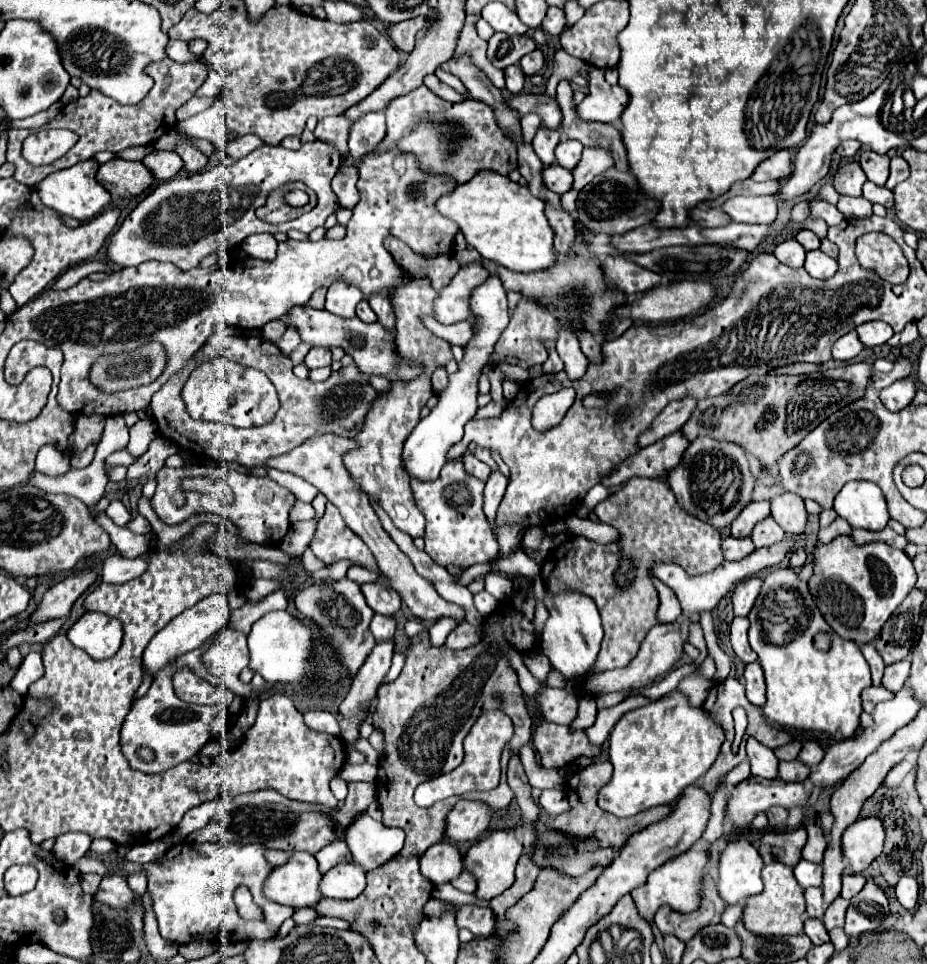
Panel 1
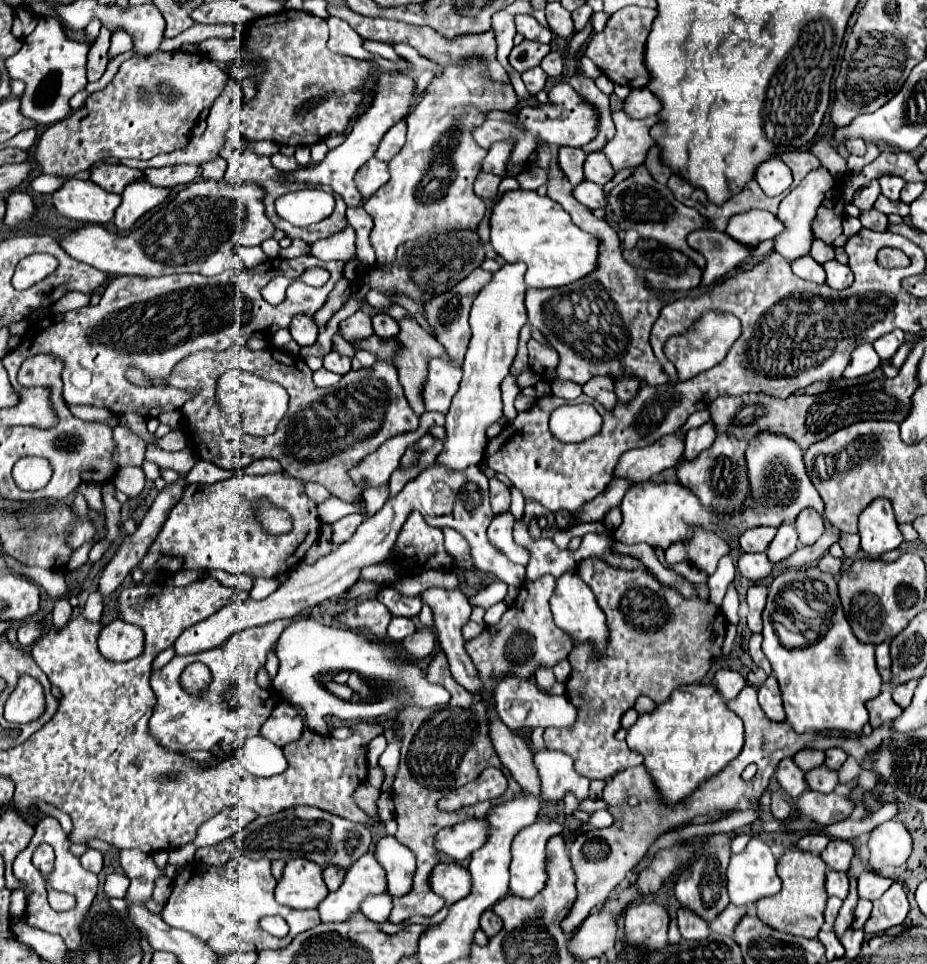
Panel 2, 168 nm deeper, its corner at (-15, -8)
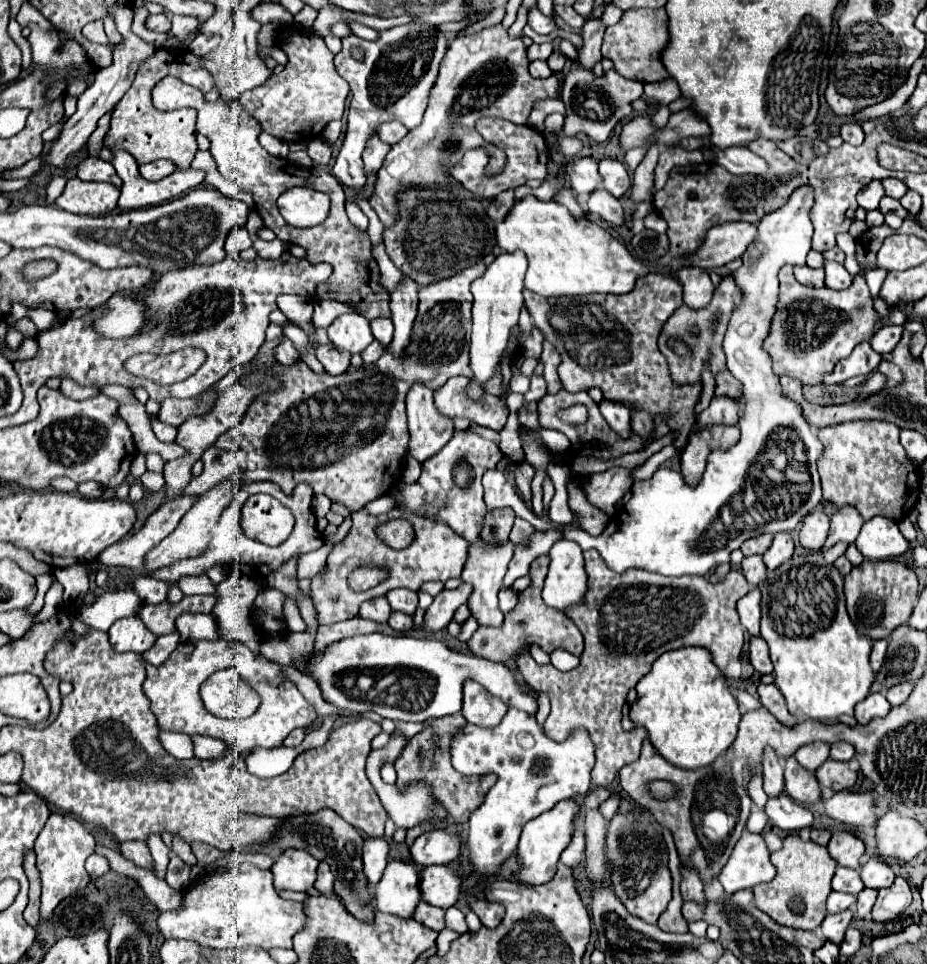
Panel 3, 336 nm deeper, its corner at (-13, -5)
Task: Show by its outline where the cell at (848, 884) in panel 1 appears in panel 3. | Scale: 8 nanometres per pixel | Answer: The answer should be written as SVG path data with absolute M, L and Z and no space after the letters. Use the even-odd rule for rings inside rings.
M871 857L871 859L861 867L861 879L863 879L865 887L883 889L883 887L893 885L895 873L893 873L891 865L887 865L885 859L881 859L881 857Z

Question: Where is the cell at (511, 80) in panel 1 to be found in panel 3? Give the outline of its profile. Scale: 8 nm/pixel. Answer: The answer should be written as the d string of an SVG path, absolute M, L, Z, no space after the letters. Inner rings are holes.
M533 61L529 65L529 71L533 77L551 77L553 75L553 71L549 69L549 65L545 61Z

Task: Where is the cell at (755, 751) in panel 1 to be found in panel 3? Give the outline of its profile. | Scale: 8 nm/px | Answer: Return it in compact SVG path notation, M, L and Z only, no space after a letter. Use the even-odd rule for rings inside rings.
M789 757L785 763L785 791L797 803L819 803L821 801L821 785L815 773L803 769L795 757Z

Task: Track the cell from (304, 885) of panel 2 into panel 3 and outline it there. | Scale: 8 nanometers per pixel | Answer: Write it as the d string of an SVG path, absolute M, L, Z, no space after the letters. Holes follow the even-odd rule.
M285 849L271 867L277 889L289 891L309 891L315 883L319 861L307 853L297 849Z

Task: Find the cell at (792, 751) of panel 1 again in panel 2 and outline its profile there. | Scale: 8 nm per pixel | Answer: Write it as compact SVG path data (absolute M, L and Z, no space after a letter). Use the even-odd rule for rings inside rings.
M801 750L801 752L797 752L793 758L795 758L795 764L797 764L803 772L809 772L809 770L813 770L813 768L817 768L817 766L823 764L825 752L821 752L821 750Z

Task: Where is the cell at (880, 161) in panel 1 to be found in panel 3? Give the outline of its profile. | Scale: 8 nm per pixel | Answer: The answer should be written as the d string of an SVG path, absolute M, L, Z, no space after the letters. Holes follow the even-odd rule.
M885 179L881 181L883 187L885 187L885 195L893 197L893 199L901 199L905 193L907 193L907 185L903 181L897 181L897 179Z

